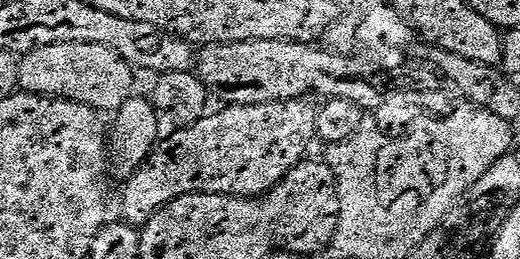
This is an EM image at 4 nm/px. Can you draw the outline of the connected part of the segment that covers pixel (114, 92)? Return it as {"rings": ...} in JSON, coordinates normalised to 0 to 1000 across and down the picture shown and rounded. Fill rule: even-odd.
{"rings":[[[113,162],[50,201],[38,236],[37,340],[42,355],[102,371],[108,386],[142,386],[210,440],[235,417],[260,355],[256,251],[206,178],[175,162]]]}

